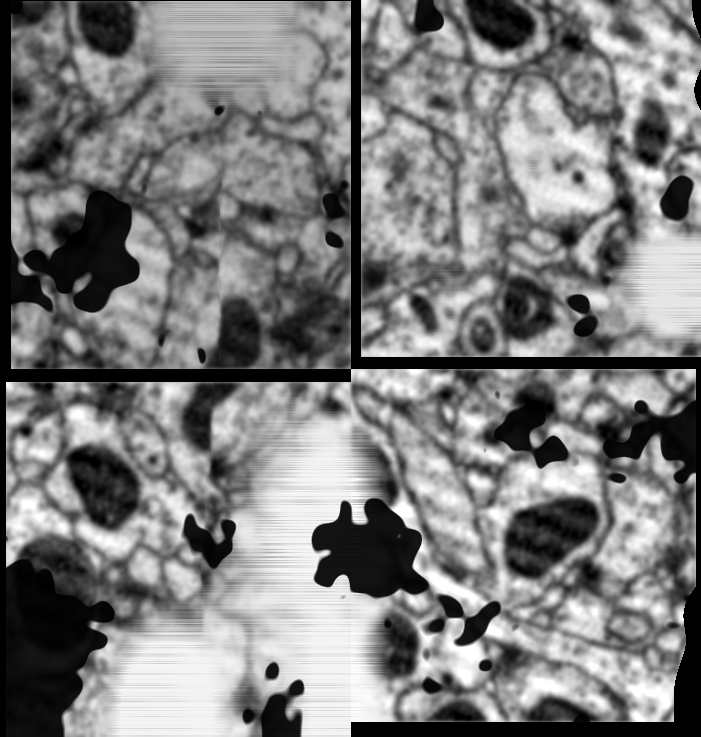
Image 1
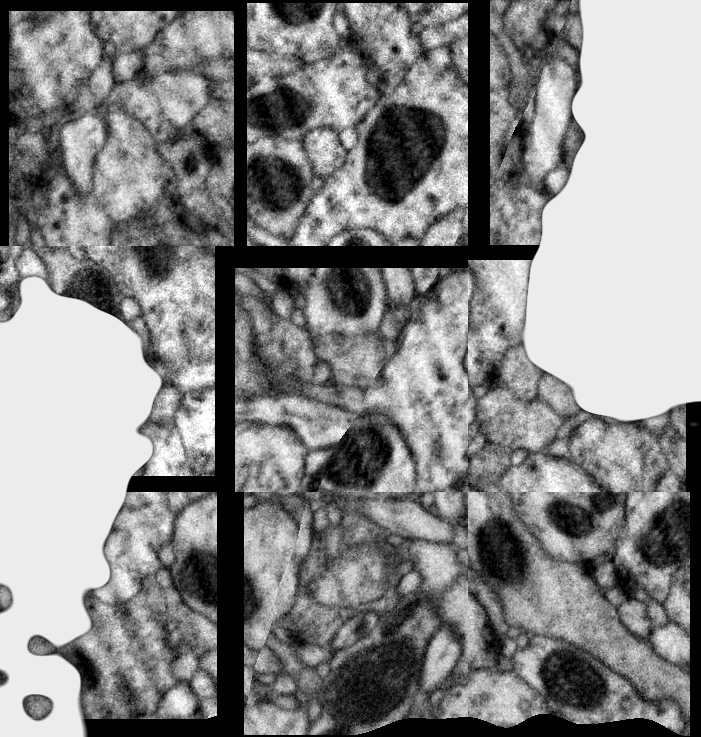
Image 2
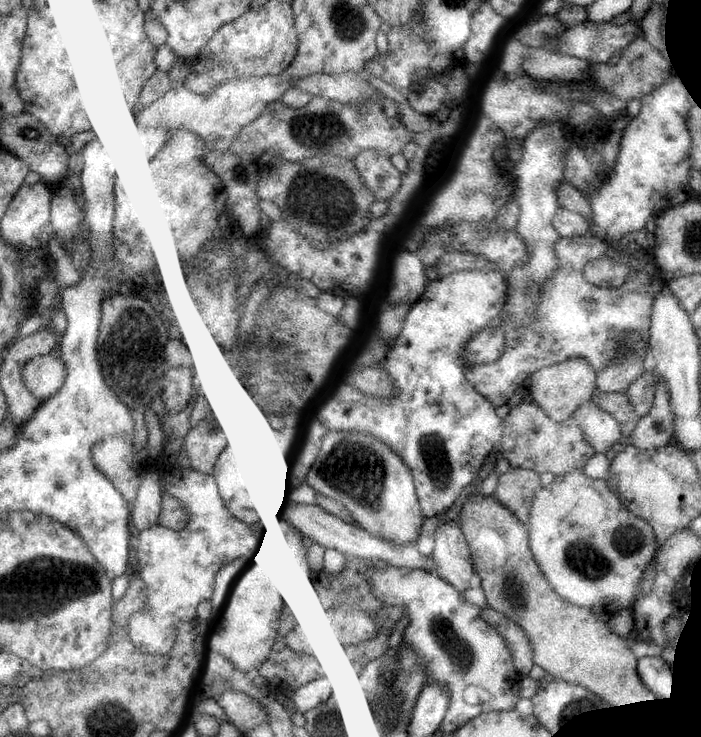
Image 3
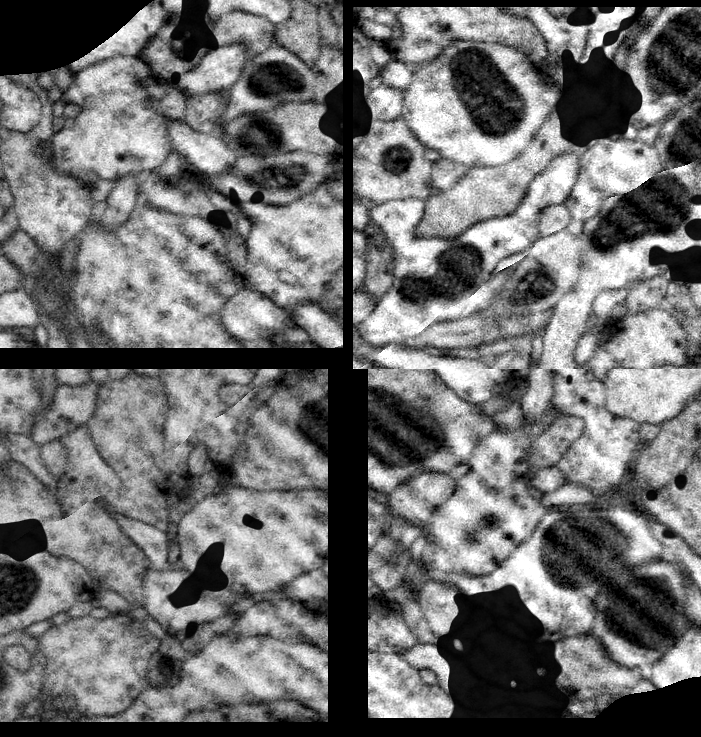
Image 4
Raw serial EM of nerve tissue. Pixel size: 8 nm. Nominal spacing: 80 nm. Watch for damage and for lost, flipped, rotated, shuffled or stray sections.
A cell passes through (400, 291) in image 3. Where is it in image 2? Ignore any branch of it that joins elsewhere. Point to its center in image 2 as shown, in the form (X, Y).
(397, 274)

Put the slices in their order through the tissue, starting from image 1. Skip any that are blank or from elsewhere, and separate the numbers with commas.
1, 4, 3, 2

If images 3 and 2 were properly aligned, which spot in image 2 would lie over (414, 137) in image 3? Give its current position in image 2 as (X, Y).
(363, 105)

